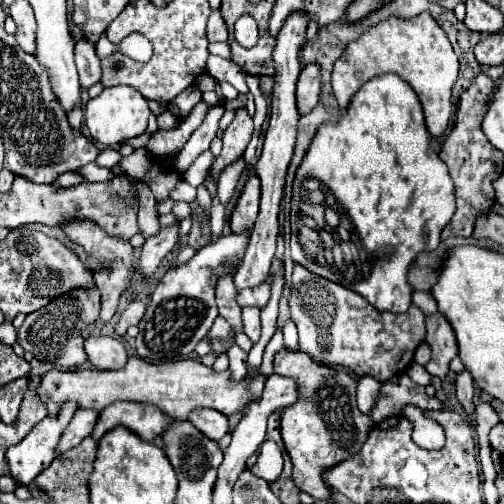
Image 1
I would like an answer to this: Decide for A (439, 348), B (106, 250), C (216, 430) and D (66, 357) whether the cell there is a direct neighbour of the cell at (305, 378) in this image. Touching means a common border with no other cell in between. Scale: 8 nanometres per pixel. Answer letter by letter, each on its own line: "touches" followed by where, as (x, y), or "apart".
A: apart
B: apart
C: apart
D: apart

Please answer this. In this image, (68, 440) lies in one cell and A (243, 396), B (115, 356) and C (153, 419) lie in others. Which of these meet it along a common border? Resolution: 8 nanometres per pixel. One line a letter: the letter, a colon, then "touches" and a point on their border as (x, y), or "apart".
A: touches (88, 408)
B: apart
C: touches (94, 423)

